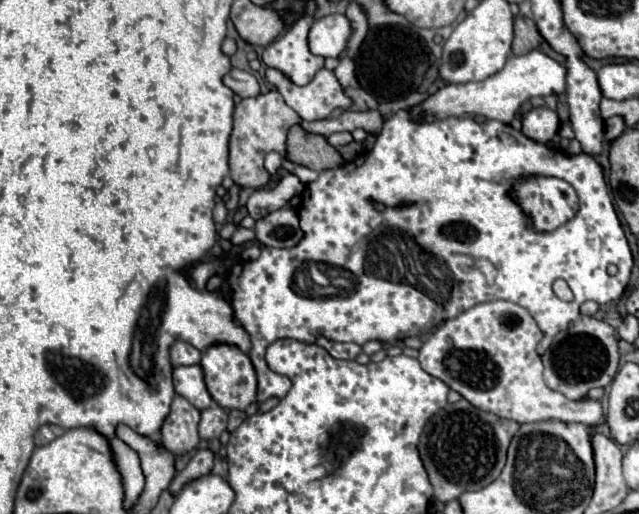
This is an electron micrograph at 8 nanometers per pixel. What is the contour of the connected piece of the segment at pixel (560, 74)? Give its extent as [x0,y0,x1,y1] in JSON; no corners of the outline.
[412,50,566,124]

